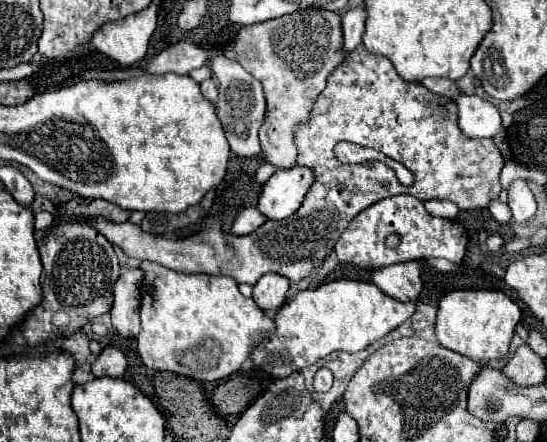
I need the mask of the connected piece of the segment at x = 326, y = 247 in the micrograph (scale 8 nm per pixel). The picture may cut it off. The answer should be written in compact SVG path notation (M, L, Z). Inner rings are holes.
M363 45L331 71L327 87L313 103L309 121L295 131L295 145L299 151L295 165L309 167L315 173L315 181L293 217L287 221L265 221L251 235L235 237L223 233L217 219L209 219L207 227L197 235L177 241L145 233L139 225L129 221L111 223L99 217L89 221L89 225L109 239L109 243L121 247L129 257L149 259L173 271L227 275L247 285L255 285L265 273L279 273L291 283L299 283L329 257L335 239L347 229L349 221L383 197L407 193L421 201L449 199L457 203L459 209L487 209L501 193L499 171L503 157L493 141L465 139L457 127L457 107L453 99L435 95L433 101L429 89L421 83L403 81L387 57L373 55ZM339 141L363 143L403 163L415 175L415 183L403 187L395 173L383 163L339 163L333 157L333 147Z

